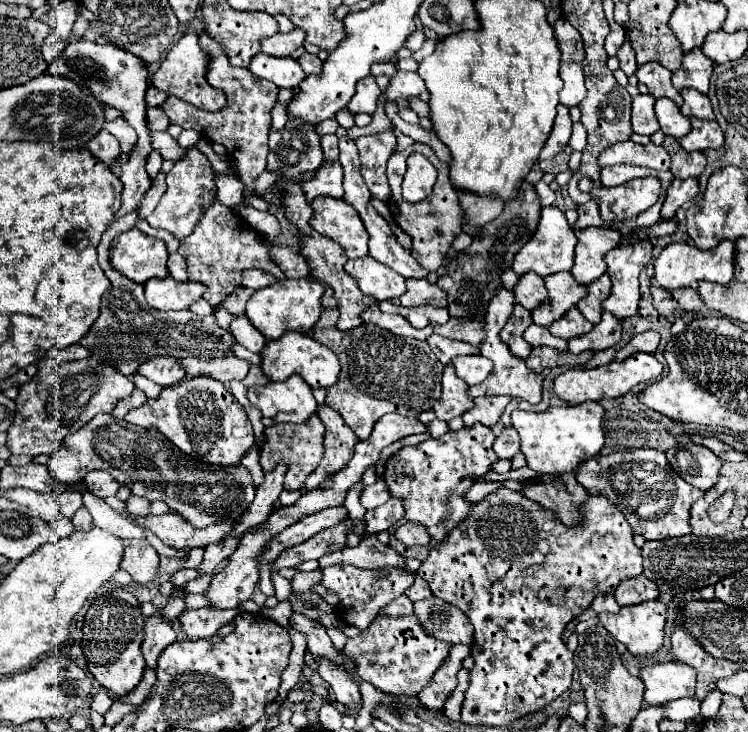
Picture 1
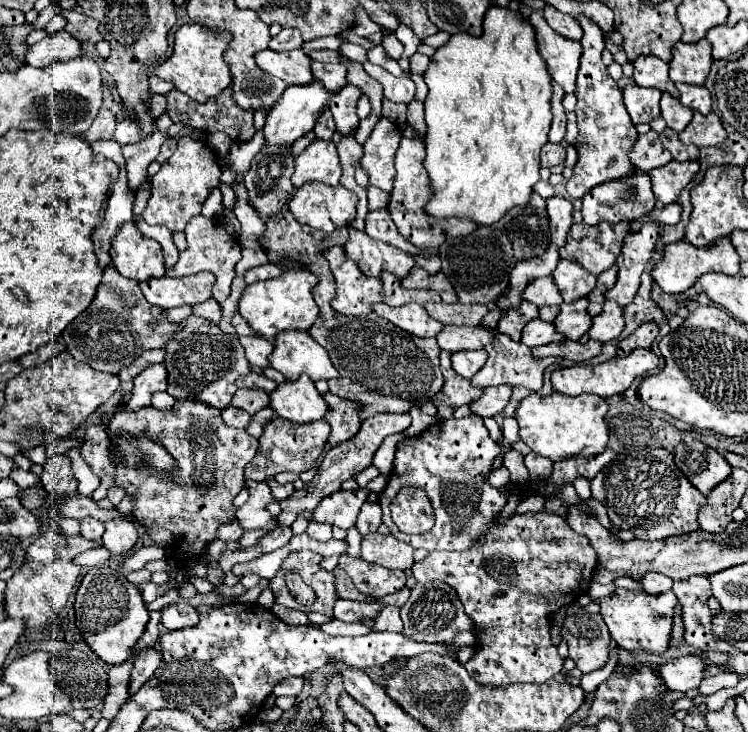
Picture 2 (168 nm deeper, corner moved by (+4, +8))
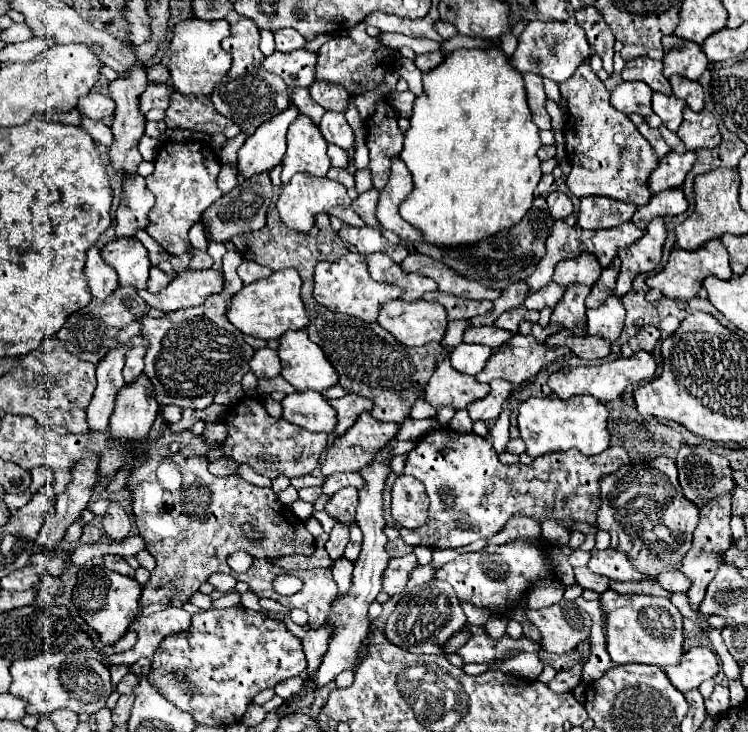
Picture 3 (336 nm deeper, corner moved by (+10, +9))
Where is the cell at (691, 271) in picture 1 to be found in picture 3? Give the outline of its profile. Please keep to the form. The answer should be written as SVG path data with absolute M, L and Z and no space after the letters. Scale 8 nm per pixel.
M710 240L698 250L682 250L674 248L670 254L668 264L654 276L646 278L646 284L650 288L660 290L668 298L678 298L678 300L690 300L698 294L698 288L702 288L702 280L706 276L716 276L720 280L730 280L732 270L728 266L728 252L720 240Z

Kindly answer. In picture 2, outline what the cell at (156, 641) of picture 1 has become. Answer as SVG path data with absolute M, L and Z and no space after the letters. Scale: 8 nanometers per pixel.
M144 647L134 657L134 669L130 677L130 695L136 693L154 675L158 665L160 665L160 653L154 647Z

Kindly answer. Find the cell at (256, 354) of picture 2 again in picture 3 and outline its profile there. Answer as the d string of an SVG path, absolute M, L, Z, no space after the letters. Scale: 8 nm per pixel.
M262 348L262 350L254 352L254 358L250 360L250 368L256 378L274 378L280 374L282 364L274 350Z

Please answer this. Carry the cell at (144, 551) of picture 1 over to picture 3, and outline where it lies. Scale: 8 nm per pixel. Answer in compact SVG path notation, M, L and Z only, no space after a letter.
M110 502L108 512L102 520L102 528L110 540L124 540L130 534L130 518L118 502Z

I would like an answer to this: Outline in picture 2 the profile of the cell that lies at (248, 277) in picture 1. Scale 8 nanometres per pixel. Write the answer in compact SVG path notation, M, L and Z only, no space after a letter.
M268 263L268 265L262 265L262 267L254 267L254 269L248 269L244 279L246 283L254 283L254 281L264 281L264 279L272 279L272 277L278 277L282 273L282 269L274 263Z

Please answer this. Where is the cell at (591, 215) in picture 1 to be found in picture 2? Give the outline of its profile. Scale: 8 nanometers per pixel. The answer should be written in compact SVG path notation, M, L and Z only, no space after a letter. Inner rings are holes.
M634 169L628 177L622 177L620 181L608 181L604 185L596 185L592 193L586 193L582 197L582 217L586 225L598 225L602 221L618 223L618 221L634 221L644 215L648 215L656 207L656 197L652 193L652 179L648 173ZM628 187L634 187L638 191L638 197L634 201L624 201L622 195Z

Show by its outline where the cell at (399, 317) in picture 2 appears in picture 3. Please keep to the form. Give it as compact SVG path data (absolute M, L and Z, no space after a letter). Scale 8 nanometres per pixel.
M394 300L382 308L378 324L404 346L424 346L444 338L448 318L438 302Z

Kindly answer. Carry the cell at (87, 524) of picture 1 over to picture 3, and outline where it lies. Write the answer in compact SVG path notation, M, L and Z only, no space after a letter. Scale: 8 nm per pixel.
M86 524L86 526L84 526L84 534L82 534L80 542L84 542L84 544L94 544L94 542L98 542L102 536L104 536L104 532L102 532L100 528Z

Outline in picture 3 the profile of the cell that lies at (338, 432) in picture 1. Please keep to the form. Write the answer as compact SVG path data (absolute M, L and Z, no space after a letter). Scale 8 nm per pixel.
M348 394L344 398L336 398L336 400L328 400L328 404L338 412L338 426L336 426L336 436L344 434L354 422L356 418L364 412L372 408L372 400L362 398L358 394Z

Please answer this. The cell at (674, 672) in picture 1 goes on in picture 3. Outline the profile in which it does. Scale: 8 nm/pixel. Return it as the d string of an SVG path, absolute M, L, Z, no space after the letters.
M698 646L690 648L678 666L668 666L664 672L680 692L688 692L696 690L704 680L714 678L720 672L720 666L714 650Z

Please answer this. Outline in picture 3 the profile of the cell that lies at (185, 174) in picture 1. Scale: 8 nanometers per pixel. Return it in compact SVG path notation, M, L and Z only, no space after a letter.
M166 142L160 148L154 160L154 172L146 178L146 186L156 198L156 204L150 210L148 234L172 256L180 256L190 250L188 230L200 222L200 214L214 204L214 200L222 198L224 192L216 184L218 172L220 162L216 160L212 148L202 142Z

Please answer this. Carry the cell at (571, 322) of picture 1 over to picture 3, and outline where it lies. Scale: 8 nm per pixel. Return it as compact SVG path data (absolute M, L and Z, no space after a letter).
M572 284L566 288L560 304L552 312L552 324L562 324L564 328L570 328L578 336L586 332L586 306L584 300L590 294L590 288L584 284Z

